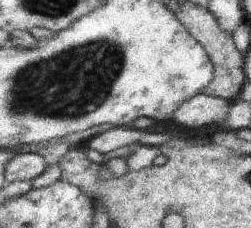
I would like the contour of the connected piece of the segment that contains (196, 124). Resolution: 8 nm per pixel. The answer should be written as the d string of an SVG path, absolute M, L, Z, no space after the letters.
M197 95L186 100L175 111L173 120L191 130L211 126L211 124L221 125L228 115L230 103L223 97Z

